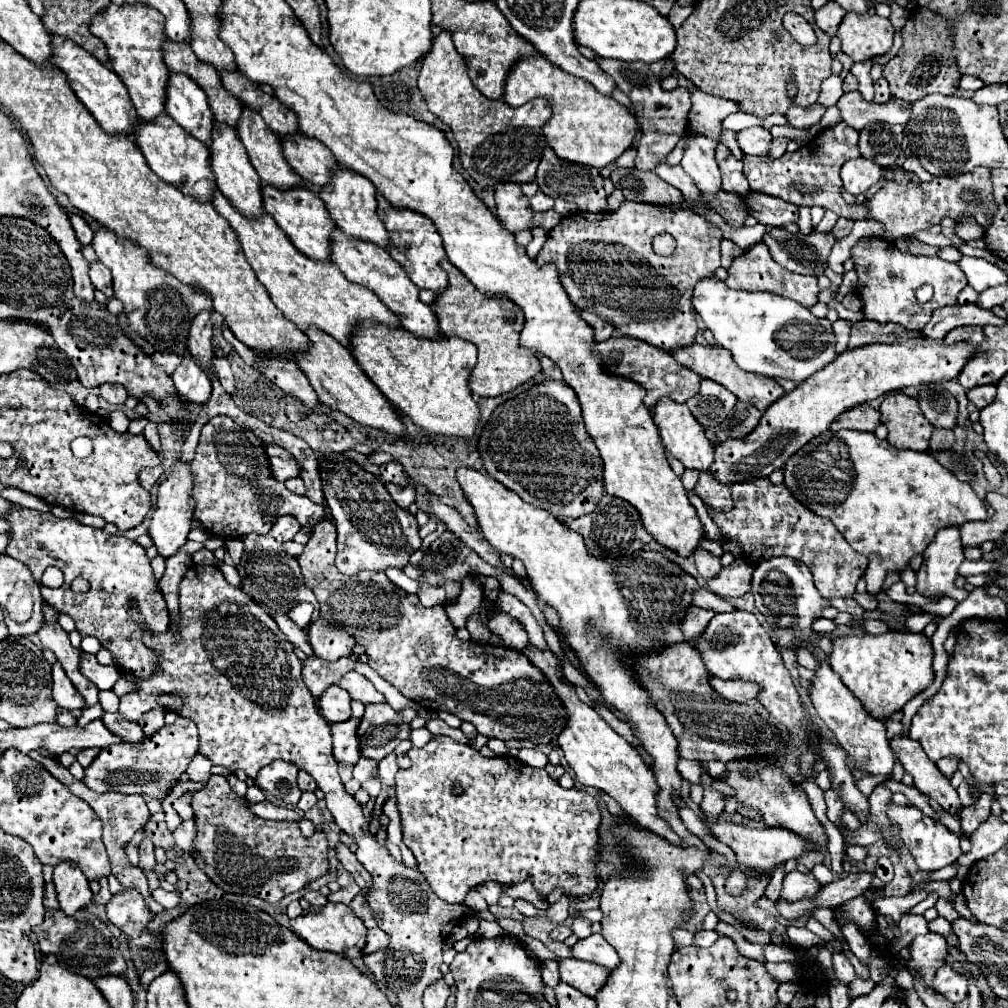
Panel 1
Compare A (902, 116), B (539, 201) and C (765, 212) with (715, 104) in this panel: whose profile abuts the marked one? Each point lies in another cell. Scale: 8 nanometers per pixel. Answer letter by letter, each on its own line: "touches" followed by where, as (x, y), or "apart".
A: apart
B: apart
C: apart

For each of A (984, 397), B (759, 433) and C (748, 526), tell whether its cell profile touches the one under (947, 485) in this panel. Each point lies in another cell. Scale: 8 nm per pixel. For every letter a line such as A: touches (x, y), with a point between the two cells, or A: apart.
A: apart
B: touches (802, 446)
C: touches (831, 522)

